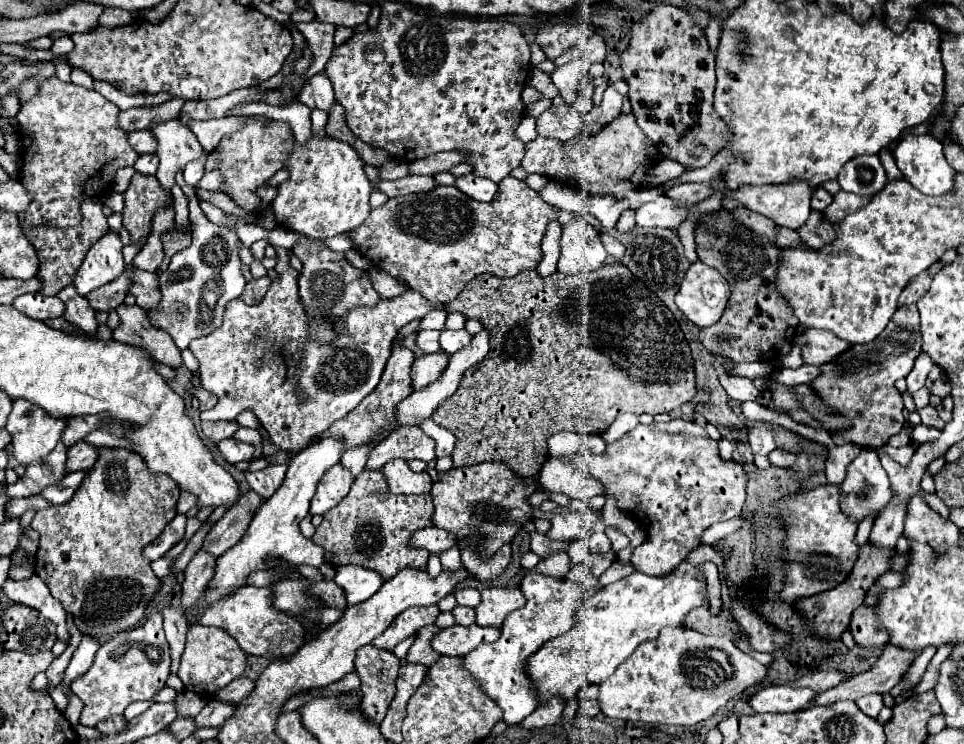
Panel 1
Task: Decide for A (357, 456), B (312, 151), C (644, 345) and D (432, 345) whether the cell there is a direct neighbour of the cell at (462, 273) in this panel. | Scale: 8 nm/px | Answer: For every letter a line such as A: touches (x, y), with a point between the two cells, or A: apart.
A: apart
B: touches (361, 223)
C: touches (490, 274)
D: apart

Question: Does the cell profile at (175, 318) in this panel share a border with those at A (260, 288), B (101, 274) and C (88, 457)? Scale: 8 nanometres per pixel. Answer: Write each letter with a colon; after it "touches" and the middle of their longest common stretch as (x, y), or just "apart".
A: touches (243, 290)
B: apart
C: apart

